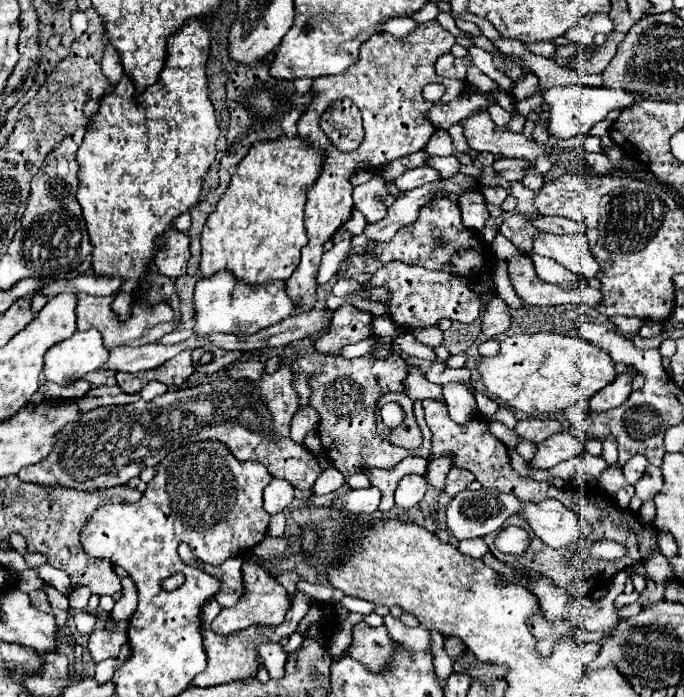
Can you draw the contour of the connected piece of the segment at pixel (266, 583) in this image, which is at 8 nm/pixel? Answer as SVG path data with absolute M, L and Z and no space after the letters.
M248 560L242 564L242 572L244 572L244 586L246 592L240 598L240 602L234 608L222 608L222 612L212 620L210 628L216 634L228 636L234 634L238 630L246 630L252 624L260 624L260 626L278 626L284 622L284 616L292 604L288 592L284 592L284 588L280 588L280 584L276 584L276 578L258 562Z

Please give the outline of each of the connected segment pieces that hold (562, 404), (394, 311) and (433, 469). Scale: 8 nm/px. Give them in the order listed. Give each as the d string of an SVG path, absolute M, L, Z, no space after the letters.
M552 332L504 338L496 356L482 356L478 360L476 372L490 398L498 396L510 408L530 416L552 414L576 404L578 400L590 400L616 378L608 352L594 348L582 336L560 336Z
M402 262L386 264L364 286L366 288L388 288L388 300L384 300L384 306L386 306L384 318L388 318L396 326L404 326L406 330L438 326L438 322L444 318L470 324L478 318L478 312L482 308L480 296L468 290L464 280L452 274L446 274L446 272L434 272L434 270L420 268L420 266L408 266Z
M440 456L440 458L432 458L428 464L428 472L426 472L426 480L430 486L434 486L436 490L444 488L444 480L448 470L452 468L452 456Z

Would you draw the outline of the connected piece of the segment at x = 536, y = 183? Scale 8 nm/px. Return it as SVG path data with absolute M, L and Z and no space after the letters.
M532 164L527 167L526 171L527 173L522 179L523 184L531 190L539 192L544 185L544 176L539 175Z

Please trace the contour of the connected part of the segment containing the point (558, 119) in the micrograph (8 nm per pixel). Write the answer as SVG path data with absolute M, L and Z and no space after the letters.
M620 84L614 86L598 86L598 88L590 88L590 86L560 86L560 88L550 88L544 92L544 100L550 104L550 116L548 116L548 134L554 136L556 140L566 140L572 136L580 136L580 134L588 134L592 130L592 126L600 120L604 120L604 116L614 110L614 108L628 108L634 98L624 92L624 88Z

